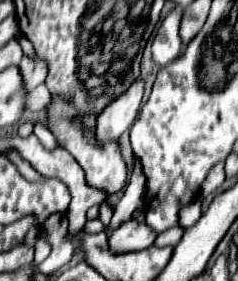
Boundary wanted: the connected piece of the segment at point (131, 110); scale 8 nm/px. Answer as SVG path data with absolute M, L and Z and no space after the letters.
M139 79L135 85L131 85L131 91L127 95L121 95L107 107L107 111L101 111L97 115L97 125L95 125L95 137L101 143L107 141L117 141L123 131L131 127L131 123L137 119L137 111L141 105L143 97L143 81Z

